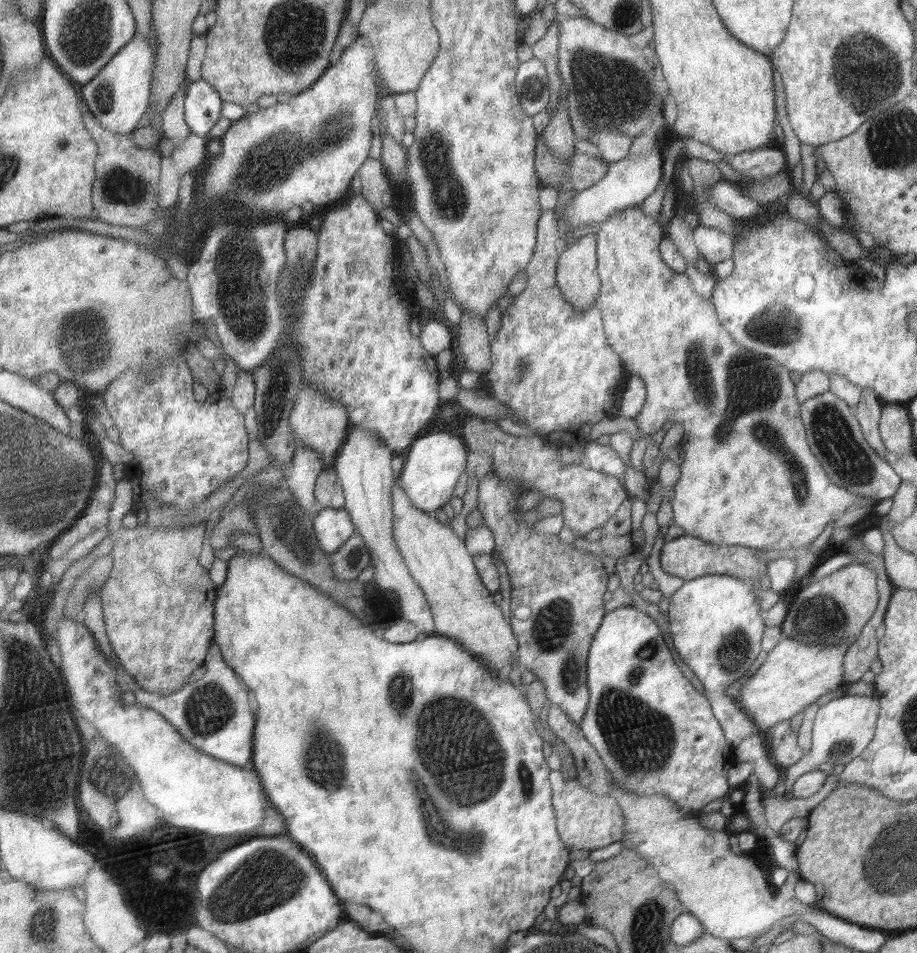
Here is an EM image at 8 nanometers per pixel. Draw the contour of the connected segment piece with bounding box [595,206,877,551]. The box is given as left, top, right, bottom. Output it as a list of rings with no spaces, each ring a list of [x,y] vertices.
[[[641,206],[628,207],[612,214],[602,225],[599,226],[599,276],[602,278],[602,291],[595,306],[602,310],[603,327],[606,329],[607,340],[615,352],[622,356],[624,368],[628,369],[630,375],[638,375],[644,381],[647,390],[646,402],[638,417],[633,420],[644,434],[652,436],[662,430],[665,422],[681,424],[684,435],[681,445],[685,450],[685,460],[681,465],[681,475],[678,483],[673,488],[673,523],[684,529],[686,535],[690,535],[704,542],[716,545],[738,545],[751,549],[761,550],[792,550],[806,548],[824,532],[830,521],[836,522],[846,511],[861,501],[870,500],[867,503],[866,512],[875,508],[877,501],[868,497],[854,495],[844,488],[835,486],[829,479],[822,464],[812,454],[807,433],[800,417],[801,404],[798,402],[795,383],[790,379],[788,368],[778,364],[776,359],[762,356],[758,352],[748,350],[730,336],[729,332],[722,326],[715,306],[709,299],[702,298],[694,290],[686,273],[680,274],[672,270],[660,256],[659,244],[666,234],[663,231],[660,218],[645,216]]]

